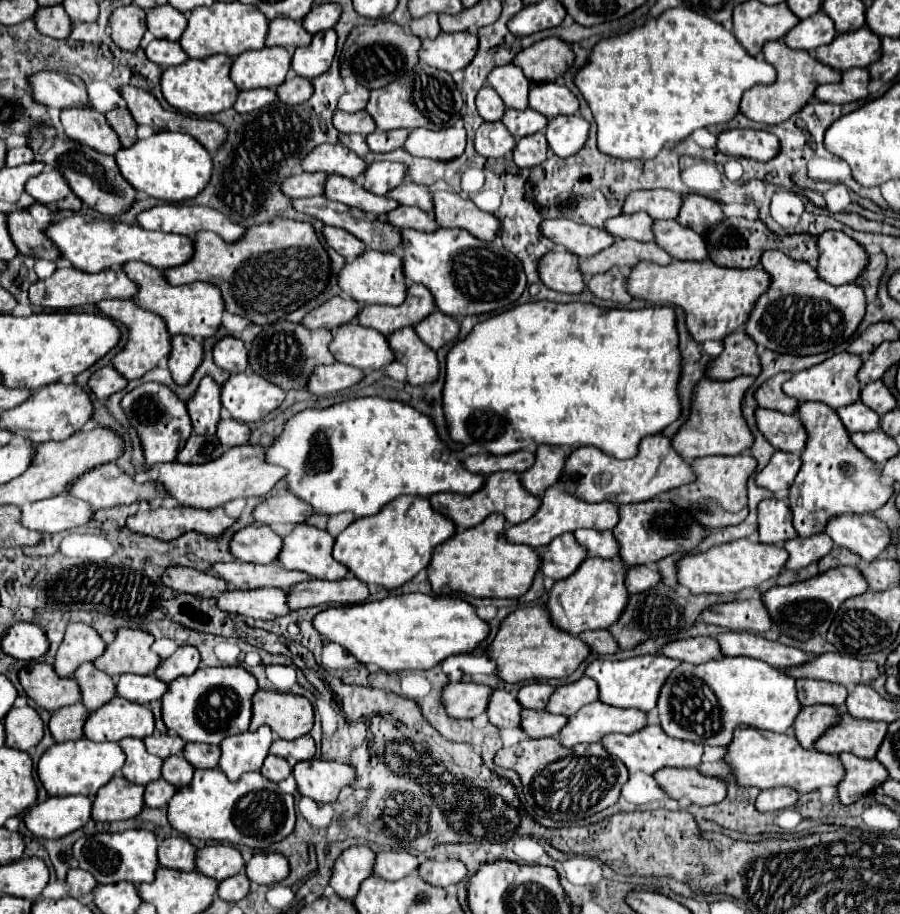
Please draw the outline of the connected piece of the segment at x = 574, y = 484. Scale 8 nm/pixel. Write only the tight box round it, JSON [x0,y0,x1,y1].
[558,435,694,503]

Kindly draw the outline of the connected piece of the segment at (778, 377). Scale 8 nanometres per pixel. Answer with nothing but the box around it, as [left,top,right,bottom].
[754,371,798,413]

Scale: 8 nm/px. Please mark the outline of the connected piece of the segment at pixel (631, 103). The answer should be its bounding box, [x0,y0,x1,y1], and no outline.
[576,9,776,159]

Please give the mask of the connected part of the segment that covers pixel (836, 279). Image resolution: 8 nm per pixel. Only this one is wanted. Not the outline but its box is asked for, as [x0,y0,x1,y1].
[818,231,866,285]

